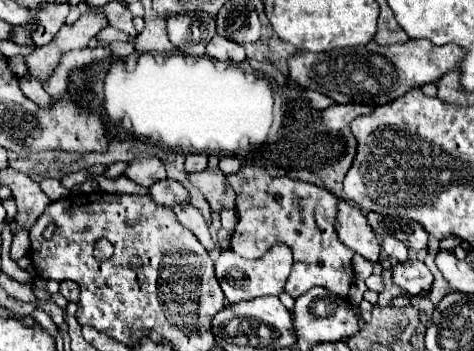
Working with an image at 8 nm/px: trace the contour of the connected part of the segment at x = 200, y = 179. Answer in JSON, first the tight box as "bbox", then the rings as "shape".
{"bbox":[190,168,236,212],"shape":[[[206,168],[202,172],[190,174],[190,182],[196,184],[204,192],[212,210],[220,212],[226,208],[234,208],[236,192],[230,188],[230,184],[220,168]]]}

